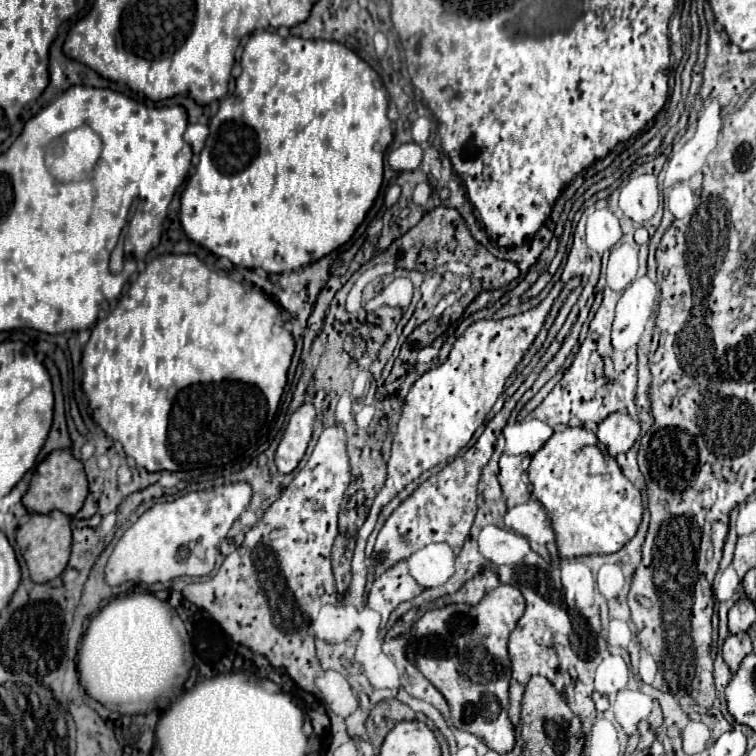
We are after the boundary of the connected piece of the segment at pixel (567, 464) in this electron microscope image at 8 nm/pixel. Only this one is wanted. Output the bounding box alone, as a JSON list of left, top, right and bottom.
[527,426,643,558]

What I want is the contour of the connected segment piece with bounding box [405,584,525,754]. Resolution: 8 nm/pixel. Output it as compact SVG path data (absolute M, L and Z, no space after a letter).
M499 584L495 590L487 592L483 600L475 606L469 604L449 604L443 608L427 610L411 628L411 638L407 642L405 654L417 666L417 670L445 696L451 708L451 720L455 728L465 730L477 738L481 738L491 750L499 754L507 754L515 746L513 724L507 716L509 710L509 680L511 680L511 662L507 656L507 636L511 628L519 622L525 612L523 594L509 584Z

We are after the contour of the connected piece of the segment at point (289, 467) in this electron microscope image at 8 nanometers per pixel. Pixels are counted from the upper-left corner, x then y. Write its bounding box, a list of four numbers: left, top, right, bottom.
[275,404,315,474]

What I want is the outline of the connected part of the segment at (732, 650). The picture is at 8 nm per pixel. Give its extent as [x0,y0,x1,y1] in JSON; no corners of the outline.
[723,632,753,672]

